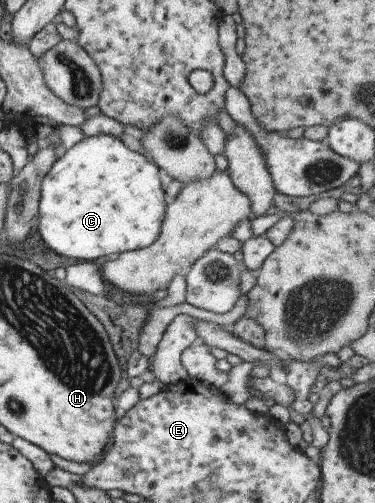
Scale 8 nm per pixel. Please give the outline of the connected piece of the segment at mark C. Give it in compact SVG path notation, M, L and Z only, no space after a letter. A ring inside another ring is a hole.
M98 134L84 137L55 159L40 184L37 232L56 254L79 261L121 254L150 245L159 236L166 209L157 175L158 166L146 155L129 150L121 139Z

